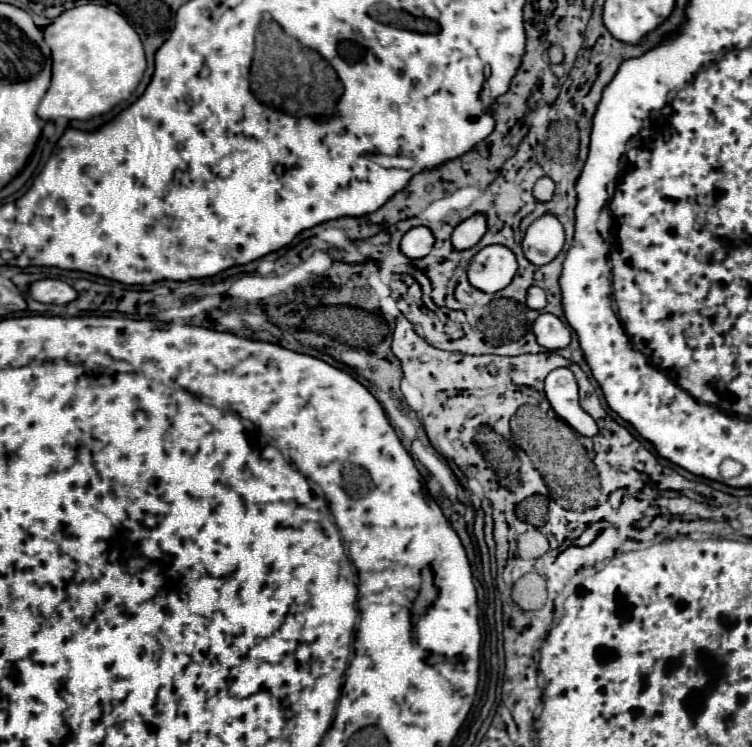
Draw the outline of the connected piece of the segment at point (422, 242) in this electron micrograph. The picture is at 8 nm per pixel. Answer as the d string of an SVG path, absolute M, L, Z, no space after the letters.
M414 227L400 241L400 251L408 259L422 259L432 251L432 247L434 247L434 235L426 227Z

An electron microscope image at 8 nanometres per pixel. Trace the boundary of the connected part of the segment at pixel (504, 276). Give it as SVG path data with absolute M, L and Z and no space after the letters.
M488 245L478 251L468 265L468 281L484 293L496 293L512 281L518 263L508 247Z

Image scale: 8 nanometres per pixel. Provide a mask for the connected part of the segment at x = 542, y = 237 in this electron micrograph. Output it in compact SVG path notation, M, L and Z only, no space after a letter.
M544 215L536 219L522 241L524 255L530 263L542 267L550 263L564 247L564 229L554 215Z

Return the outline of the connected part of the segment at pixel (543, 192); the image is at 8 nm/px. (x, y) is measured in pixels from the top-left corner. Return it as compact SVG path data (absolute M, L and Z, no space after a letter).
M548 177L538 179L536 185L534 185L534 197L536 197L536 201L546 203L546 201L552 199L552 195L554 195L554 181L548 179Z

